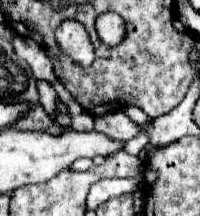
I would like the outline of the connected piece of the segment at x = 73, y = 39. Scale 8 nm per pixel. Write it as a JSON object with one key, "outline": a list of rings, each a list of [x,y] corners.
{"outline":[[[77,20],[61,22],[59,28],[55,30],[55,38],[57,38],[61,52],[67,54],[73,62],[77,62],[81,66],[89,66],[95,60],[93,42],[91,42],[85,26],[81,26],[81,22],[77,22]]]}

